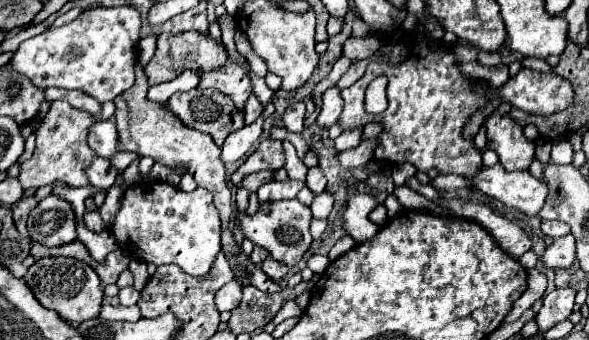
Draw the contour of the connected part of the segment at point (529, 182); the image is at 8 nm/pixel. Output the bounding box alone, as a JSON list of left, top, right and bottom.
[472,164,548,218]

